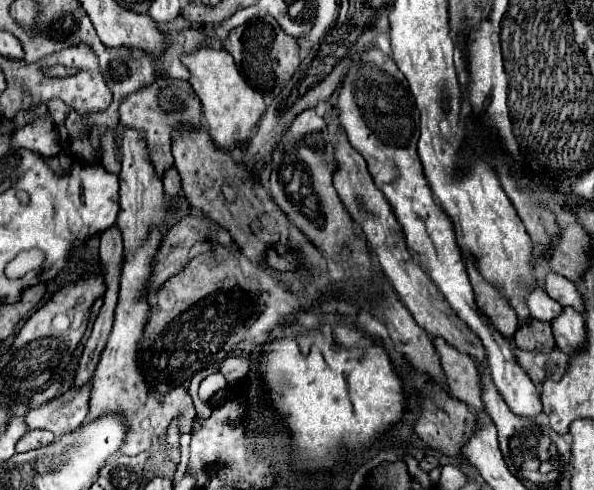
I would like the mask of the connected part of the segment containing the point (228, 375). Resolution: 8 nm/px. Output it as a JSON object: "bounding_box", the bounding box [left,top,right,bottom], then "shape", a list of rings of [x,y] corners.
{"bounding_box":[218,358,250,382],"shape":[[[226,358],[226,360],[218,366],[218,372],[220,372],[228,382],[246,376],[248,370],[250,370],[250,362],[248,362],[248,360],[230,360],[230,358]]]}

